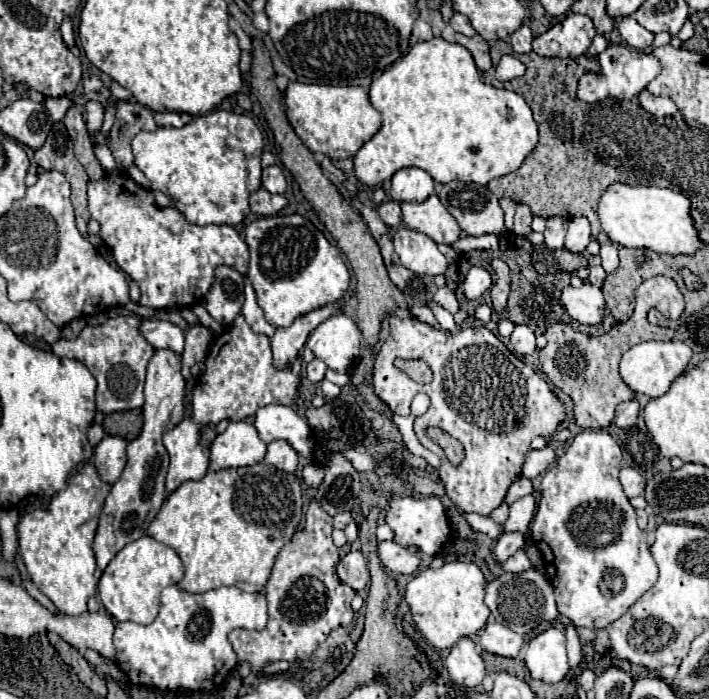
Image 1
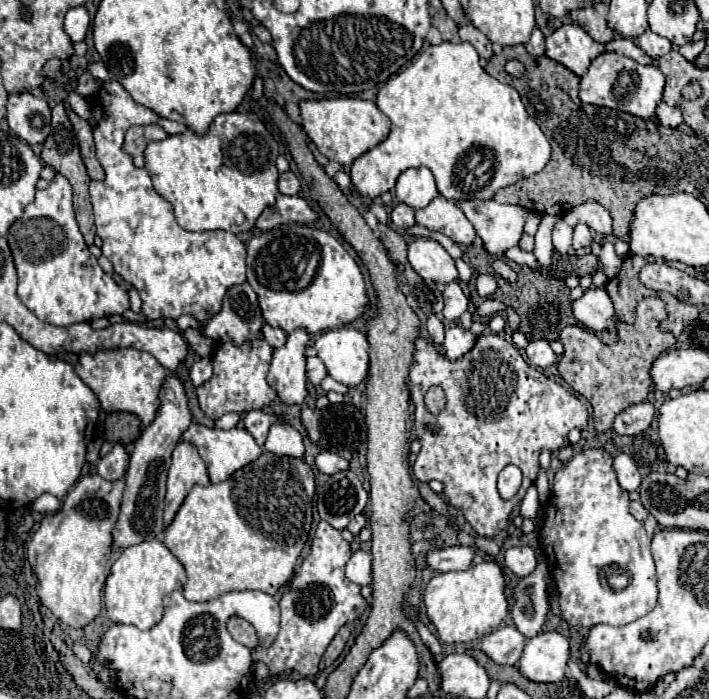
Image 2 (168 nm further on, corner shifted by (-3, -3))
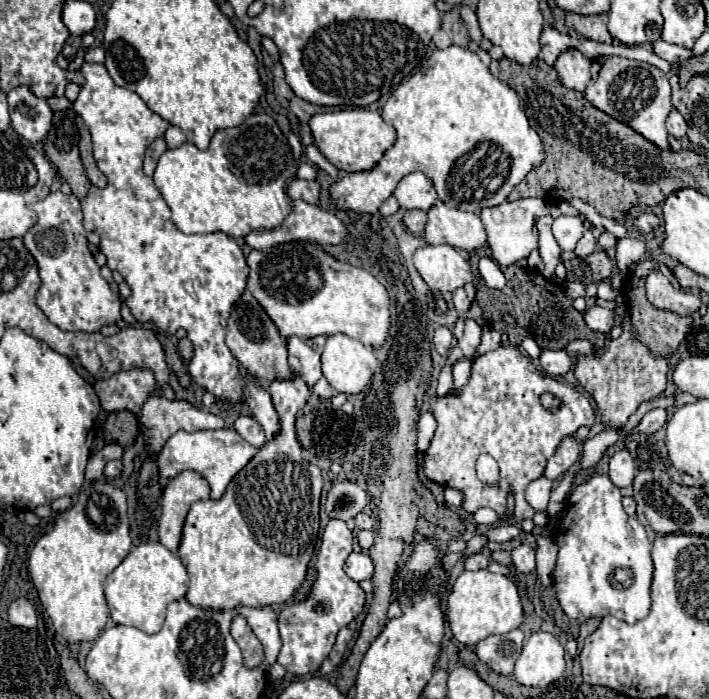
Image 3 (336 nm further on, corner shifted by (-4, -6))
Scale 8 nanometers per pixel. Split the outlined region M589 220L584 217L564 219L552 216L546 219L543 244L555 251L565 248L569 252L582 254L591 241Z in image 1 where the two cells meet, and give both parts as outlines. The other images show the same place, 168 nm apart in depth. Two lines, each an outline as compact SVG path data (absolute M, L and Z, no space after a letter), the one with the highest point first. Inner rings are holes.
M552 216L546 219L543 244L545 244L547 248L550 248L552 251L564 248L567 223L568 220L560 216Z
M584 217L569 219L565 234L565 250L582 254L591 241L589 220Z

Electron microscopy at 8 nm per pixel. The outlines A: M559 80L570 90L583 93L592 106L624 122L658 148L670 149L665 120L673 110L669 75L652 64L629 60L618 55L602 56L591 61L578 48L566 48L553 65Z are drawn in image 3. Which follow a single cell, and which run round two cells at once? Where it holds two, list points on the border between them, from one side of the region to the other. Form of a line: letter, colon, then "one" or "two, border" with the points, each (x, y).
A: two, border (592, 61), (590, 64), (590, 79), (583, 93)

